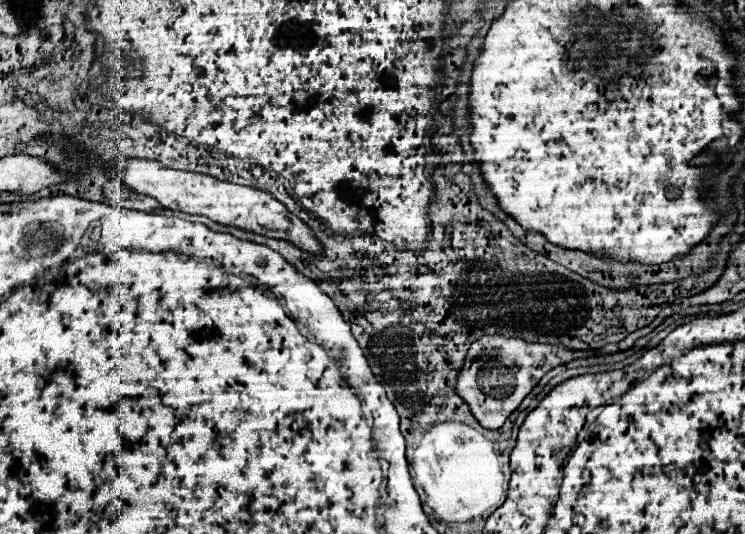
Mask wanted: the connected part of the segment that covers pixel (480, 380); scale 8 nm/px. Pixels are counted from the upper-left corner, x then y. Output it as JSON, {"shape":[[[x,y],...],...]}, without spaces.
{"shape":[[[484,335],[474,341],[468,349],[454,391],[470,405],[472,415],[486,429],[500,429],[508,415],[522,403],[522,399],[534,389],[534,385],[552,369],[572,361],[592,355],[592,351],[560,349],[556,345],[526,343],[514,337],[490,337]]]}

